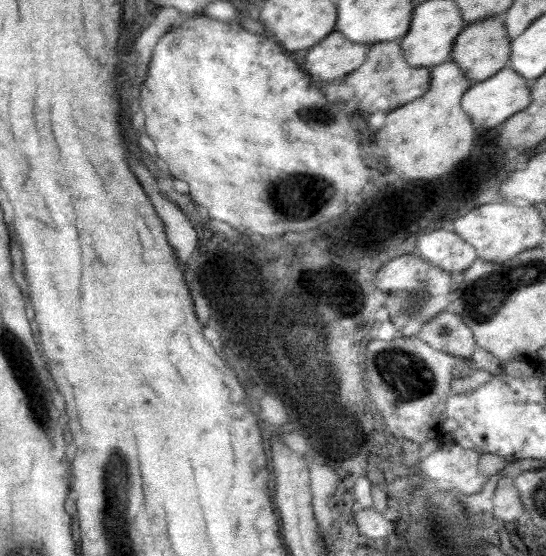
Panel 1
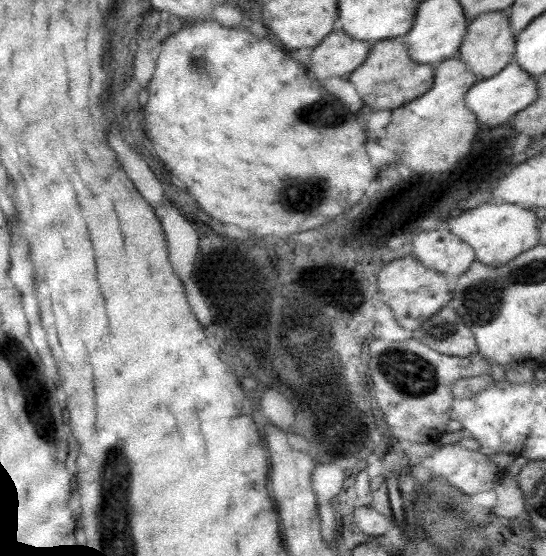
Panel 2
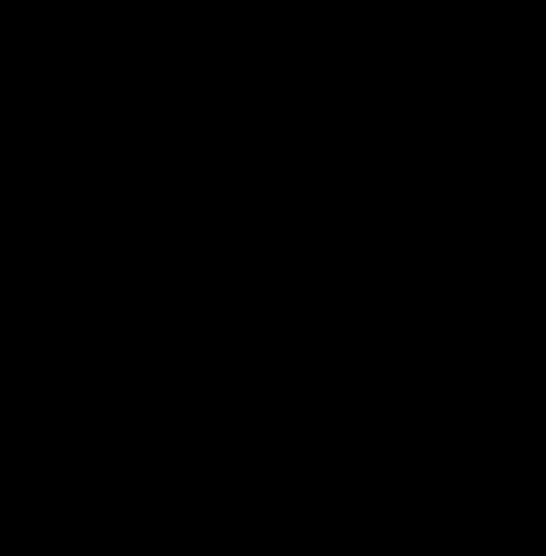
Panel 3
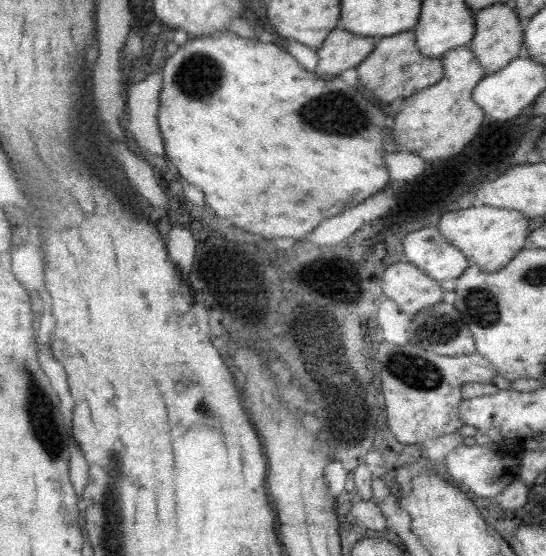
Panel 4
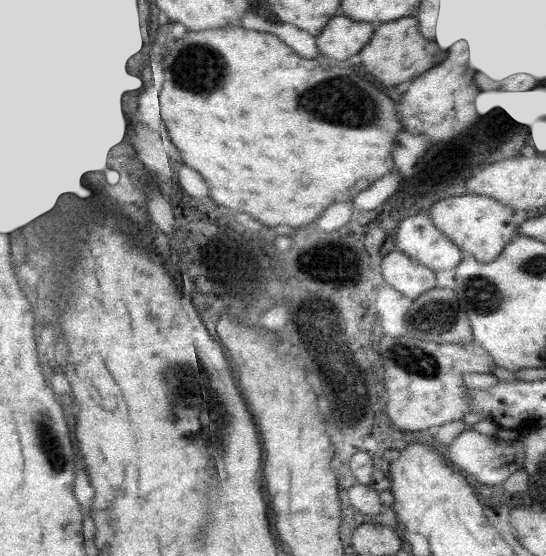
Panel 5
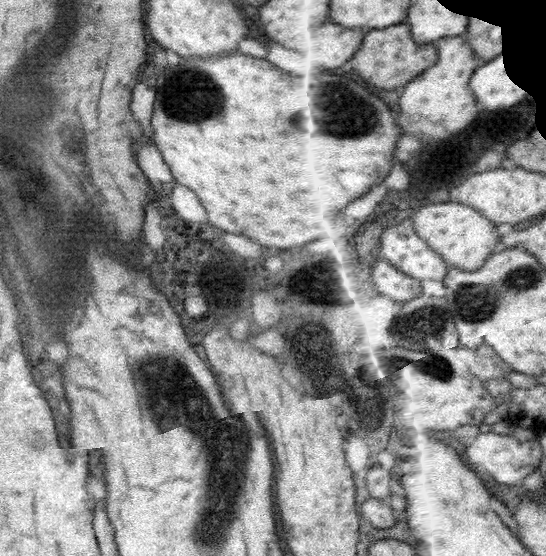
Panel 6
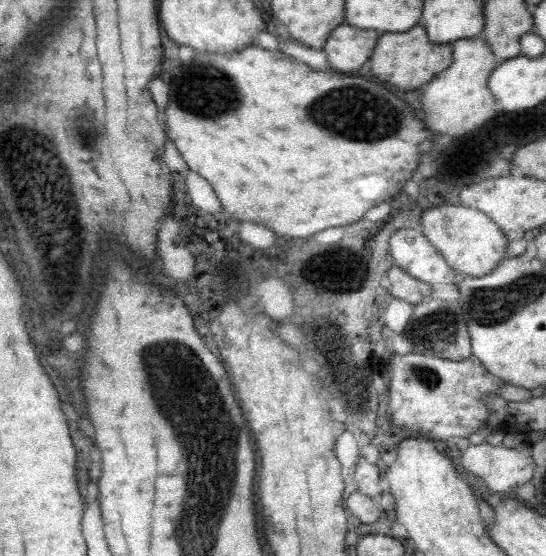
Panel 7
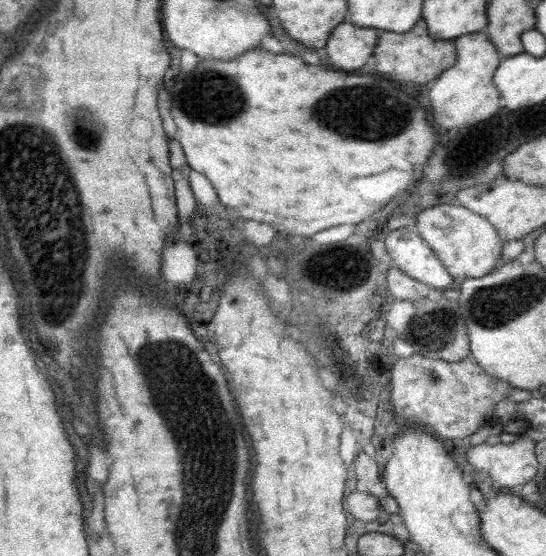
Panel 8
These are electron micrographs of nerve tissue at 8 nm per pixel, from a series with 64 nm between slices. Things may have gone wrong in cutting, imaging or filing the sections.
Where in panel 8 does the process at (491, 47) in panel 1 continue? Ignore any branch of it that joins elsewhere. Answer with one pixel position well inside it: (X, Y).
(509, 14)

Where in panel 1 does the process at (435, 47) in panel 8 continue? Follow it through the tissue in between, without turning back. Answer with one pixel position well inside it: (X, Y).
(385, 82)

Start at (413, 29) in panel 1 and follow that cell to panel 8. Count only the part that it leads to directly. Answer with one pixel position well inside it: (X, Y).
(459, 9)

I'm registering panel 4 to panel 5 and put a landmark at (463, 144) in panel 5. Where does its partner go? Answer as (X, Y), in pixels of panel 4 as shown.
(465, 156)

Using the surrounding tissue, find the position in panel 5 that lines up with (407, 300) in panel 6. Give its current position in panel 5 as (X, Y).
(418, 292)

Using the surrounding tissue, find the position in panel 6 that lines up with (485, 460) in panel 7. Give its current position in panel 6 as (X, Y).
(496, 450)

